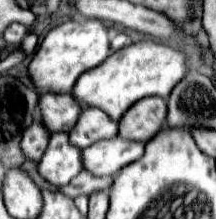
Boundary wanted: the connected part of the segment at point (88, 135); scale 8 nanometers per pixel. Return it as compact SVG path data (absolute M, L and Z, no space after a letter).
M88 106L82 110L76 126L70 132L70 142L78 148L86 148L96 140L114 138L118 134L118 122L112 120L104 110Z

